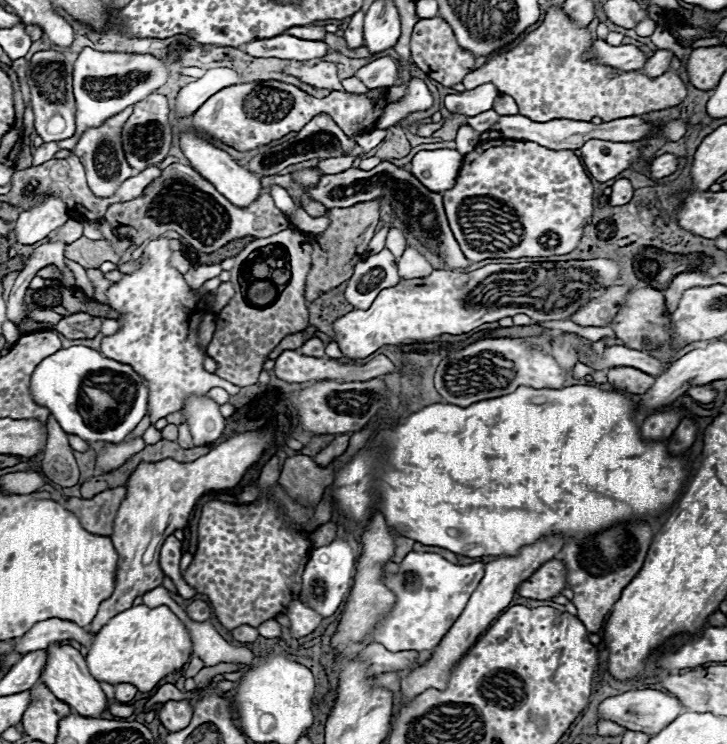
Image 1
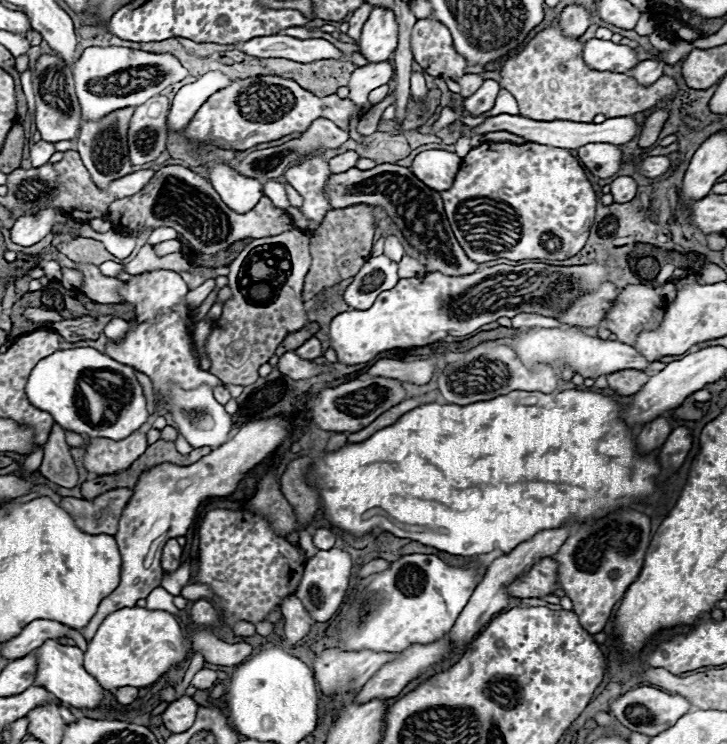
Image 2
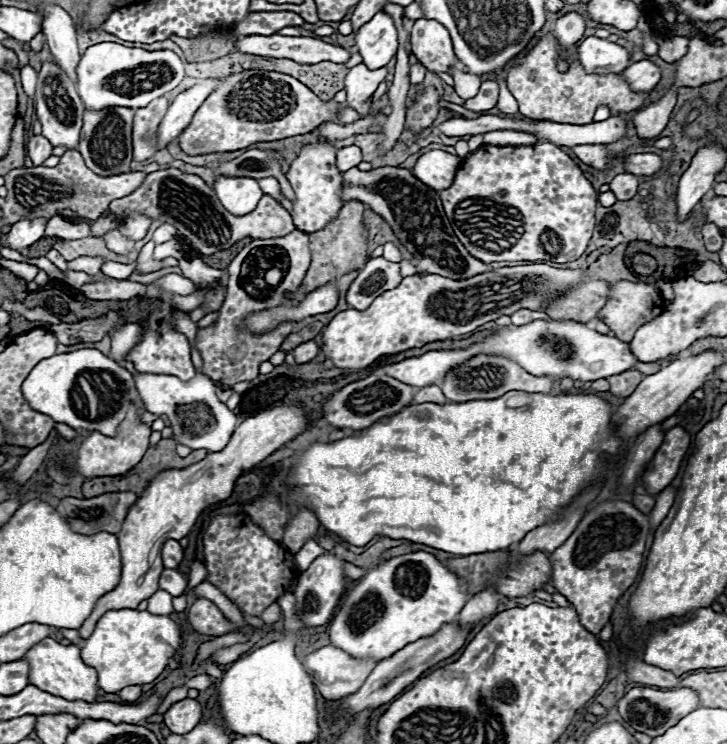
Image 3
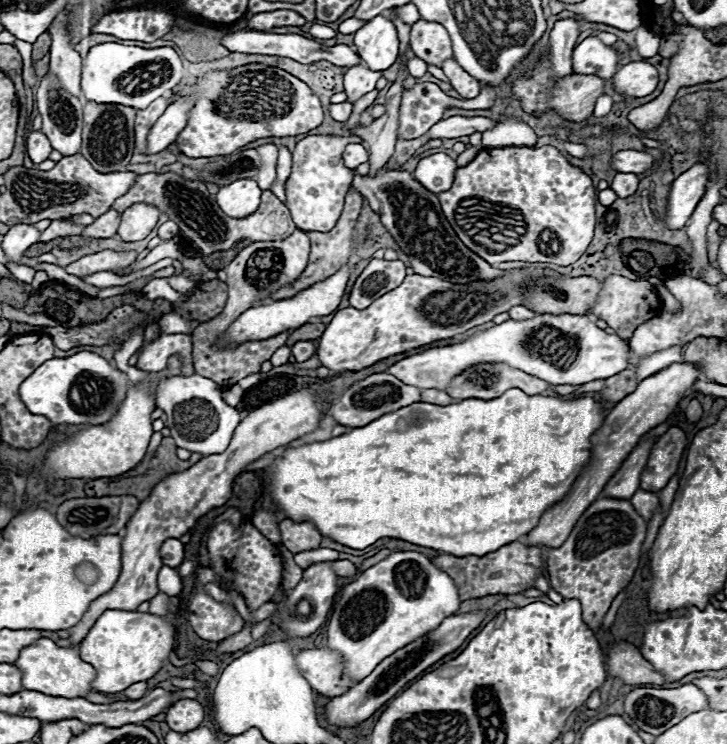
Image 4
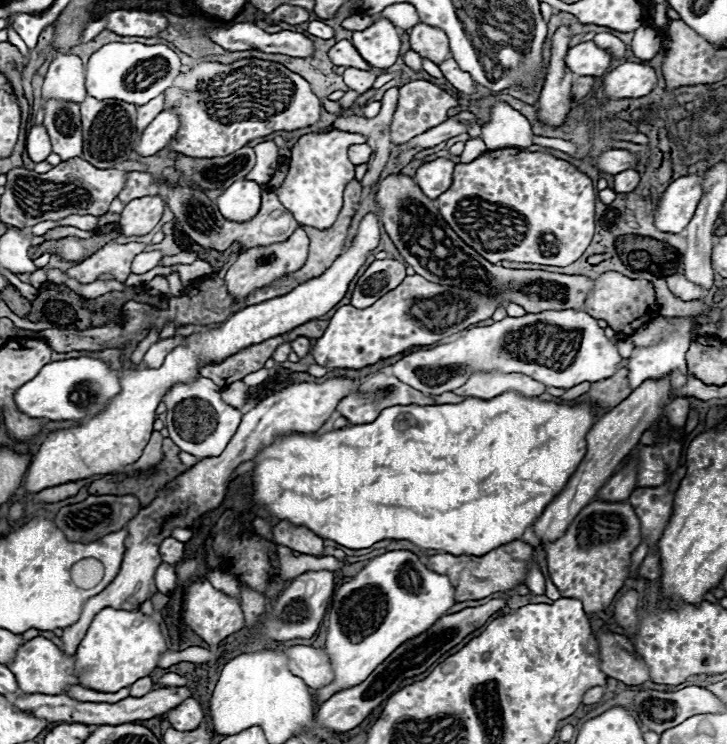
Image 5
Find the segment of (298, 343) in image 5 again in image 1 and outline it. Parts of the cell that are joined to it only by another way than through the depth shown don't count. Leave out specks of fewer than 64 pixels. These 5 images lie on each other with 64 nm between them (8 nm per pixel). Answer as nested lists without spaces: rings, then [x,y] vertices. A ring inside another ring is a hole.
[[[314,336],[304,346],[300,346],[298,352],[306,352],[306,356],[324,356],[324,344],[320,338]]]

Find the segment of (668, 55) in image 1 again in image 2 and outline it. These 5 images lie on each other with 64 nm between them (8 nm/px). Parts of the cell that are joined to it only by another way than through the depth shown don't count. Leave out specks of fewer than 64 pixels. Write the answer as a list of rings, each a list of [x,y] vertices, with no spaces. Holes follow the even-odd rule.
[[[652,58],[652,60],[642,60],[636,68],[632,68],[628,72],[630,76],[634,76],[640,84],[652,84],[654,80],[658,80],[658,76],[664,74],[664,62],[660,58]]]

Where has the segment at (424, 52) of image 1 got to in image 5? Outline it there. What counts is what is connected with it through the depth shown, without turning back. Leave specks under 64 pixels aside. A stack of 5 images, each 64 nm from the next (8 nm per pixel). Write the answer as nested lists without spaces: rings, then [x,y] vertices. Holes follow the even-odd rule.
[[[418,22],[410,30],[410,44],[412,44],[414,52],[418,52],[422,58],[428,58],[436,64],[450,58],[448,36],[444,34],[444,30],[436,28],[436,26],[428,26],[428,24]]]

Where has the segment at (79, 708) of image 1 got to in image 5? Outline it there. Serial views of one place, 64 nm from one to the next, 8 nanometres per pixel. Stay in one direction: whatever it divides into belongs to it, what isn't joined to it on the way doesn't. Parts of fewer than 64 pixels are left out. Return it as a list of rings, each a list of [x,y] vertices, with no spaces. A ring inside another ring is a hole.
[[[36,636],[22,644],[16,652],[14,662],[6,664],[18,678],[20,692],[42,692],[42,694],[64,694],[72,684],[82,684],[80,678],[74,674],[74,656],[68,656],[60,650],[54,642]]]

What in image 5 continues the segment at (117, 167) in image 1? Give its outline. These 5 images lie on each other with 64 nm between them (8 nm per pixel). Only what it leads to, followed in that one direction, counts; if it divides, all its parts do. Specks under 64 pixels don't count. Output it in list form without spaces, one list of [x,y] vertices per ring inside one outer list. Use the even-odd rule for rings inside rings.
[[[86,96],[86,100],[80,104],[80,110],[82,110],[82,130],[84,130],[82,158],[102,170],[114,168],[118,162],[128,160],[138,140],[136,106],[126,104],[122,100],[94,100],[92,96]]]

